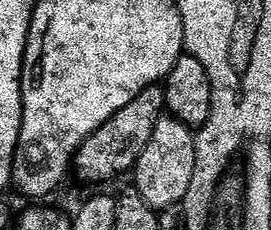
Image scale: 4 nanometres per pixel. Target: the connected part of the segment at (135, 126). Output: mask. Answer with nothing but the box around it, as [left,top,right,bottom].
[74,84,165,182]

